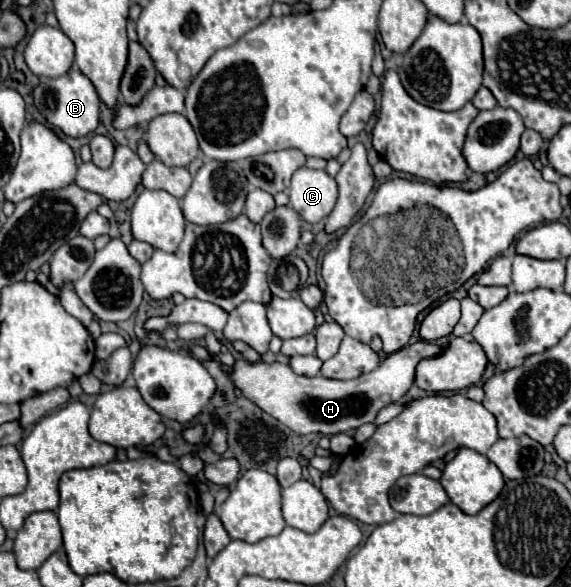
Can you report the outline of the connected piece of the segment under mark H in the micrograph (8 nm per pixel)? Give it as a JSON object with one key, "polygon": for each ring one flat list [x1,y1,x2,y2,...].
{"polygon":[[414,342,410,346,404,346,402,350,386,356,380,366,368,374,362,374,354,380,332,380,324,376,298,376,288,364,250,364,250,362,236,362,234,368,226,368,230,380,242,390,246,398,250,398,254,404,258,404,264,412,272,414,276,420,286,424,290,430,298,434,310,434,310,432,322,432,326,436,338,434,338,432,350,432,362,424,374,422,376,414,388,406,388,402,400,400,416,378,416,366,424,358,436,358,444,346,432,344,432,342]]}

